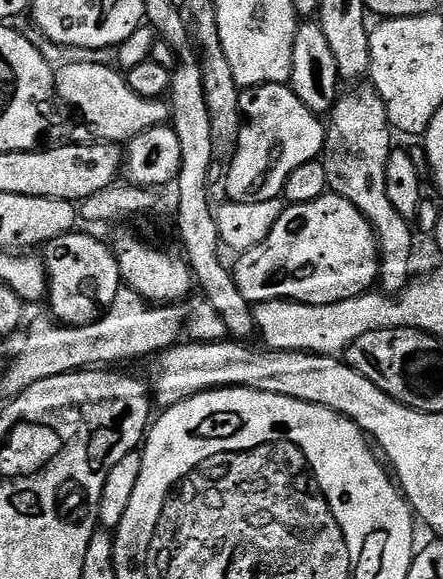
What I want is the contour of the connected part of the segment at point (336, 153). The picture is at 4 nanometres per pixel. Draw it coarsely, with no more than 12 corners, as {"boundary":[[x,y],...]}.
{"boundary":[[370,83],[325,125],[328,190],[349,199],[379,245],[377,281],[412,280],[412,222],[385,192],[393,130]]}

